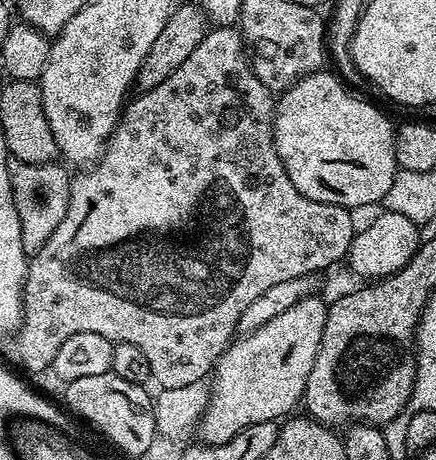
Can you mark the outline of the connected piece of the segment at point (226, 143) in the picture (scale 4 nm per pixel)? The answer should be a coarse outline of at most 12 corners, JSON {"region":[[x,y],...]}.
{"region":[[243,34],[126,102],[27,262],[19,357],[207,381],[348,256]]}

